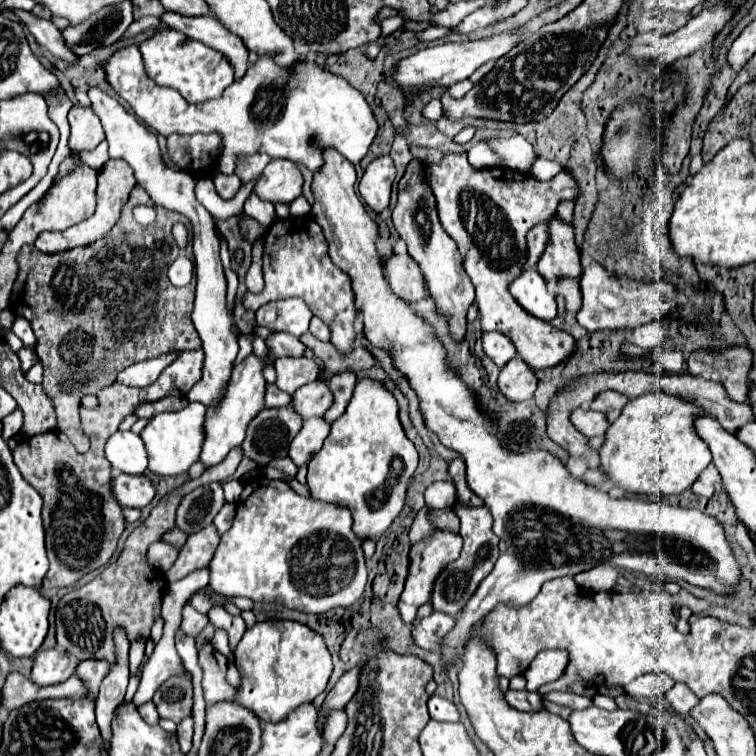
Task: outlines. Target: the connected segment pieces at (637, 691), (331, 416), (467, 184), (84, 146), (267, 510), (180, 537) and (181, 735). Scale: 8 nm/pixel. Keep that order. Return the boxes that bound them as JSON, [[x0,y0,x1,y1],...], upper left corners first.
[[625,674,675,698],[325,370,355,424],[421,152,577,370],[69,106,105,150],[209,476,367,614],[161,528,187,548],[177,716,193,754]]

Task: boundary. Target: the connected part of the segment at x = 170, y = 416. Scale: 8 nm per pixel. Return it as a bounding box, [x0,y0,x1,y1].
[141,402,205,476]

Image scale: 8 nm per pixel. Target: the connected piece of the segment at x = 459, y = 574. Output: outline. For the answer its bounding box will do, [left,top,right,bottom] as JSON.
[431,506,499,616]

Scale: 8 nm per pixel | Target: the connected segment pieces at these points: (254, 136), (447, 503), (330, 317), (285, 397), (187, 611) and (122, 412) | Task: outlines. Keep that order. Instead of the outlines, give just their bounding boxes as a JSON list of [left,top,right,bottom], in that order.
[[105,46,377,174],[425,481,455,509],[245,216,357,354],[265,384,291,408],[181,600,209,638],[13,350,203,588]]

